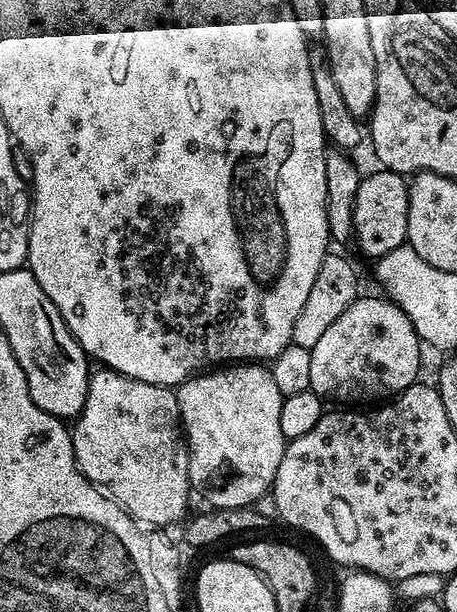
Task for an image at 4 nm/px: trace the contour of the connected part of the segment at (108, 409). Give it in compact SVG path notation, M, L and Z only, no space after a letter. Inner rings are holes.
M98 367L89 377L85 405L75 417L74 424L77 425L72 425L71 435L77 469L112 496L128 516L145 526L169 526L167 524L173 524L176 520L186 519L185 511L189 508L191 493L189 446L181 423L177 394L173 388L139 382L110 368Z

